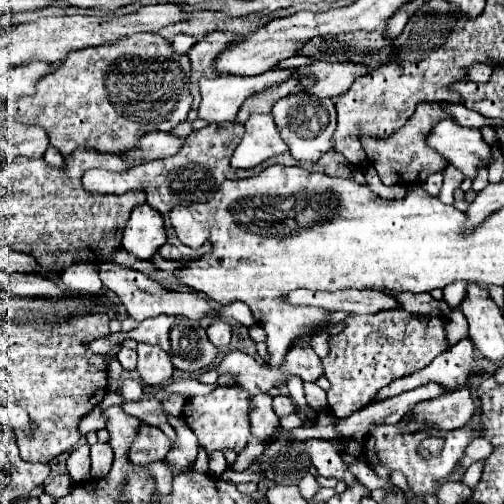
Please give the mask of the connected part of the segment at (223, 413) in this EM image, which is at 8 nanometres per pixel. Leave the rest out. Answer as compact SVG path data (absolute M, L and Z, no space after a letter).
M239 386L229 388L215 388L207 396L193 396L187 398L183 408L183 418L187 426L195 432L199 438L199 444L205 448L207 454L215 450L231 448L235 452L241 452L247 444L247 438L251 434L249 430L249 400L253 396L247 394L247 390L239 390Z

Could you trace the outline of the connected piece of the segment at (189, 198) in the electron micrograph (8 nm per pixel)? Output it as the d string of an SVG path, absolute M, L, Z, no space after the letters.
M217 130L217 136L213 134L213 162L209 158L209 146L205 144L205 134L201 138L201 132L195 132L189 136L189 144L185 144L175 156L161 158L161 160L151 160L141 166L135 166L127 172L107 172L107 170L89 170L83 176L83 188L91 194L125 194L129 190L145 190L147 194L147 204L153 206L155 210L161 212L165 218L165 228L167 228L167 242L159 248L159 254L167 260L177 260L177 262L187 262L201 258L203 254L211 252L209 246L201 246L199 250L188 250L188 246L179 242L177 234L173 234L171 222L169 222L169 212L179 206L179 204L193 204L193 202L205 202L213 196L217 186L225 180L235 180L235 178L245 178L245 170L235 170L229 166L229 152L233 152L233 144L227 138L225 132Z

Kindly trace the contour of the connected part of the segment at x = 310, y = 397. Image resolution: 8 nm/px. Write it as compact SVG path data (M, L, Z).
M305 384L305 400L315 412L325 412L329 410L327 404L327 394L317 386L317 384Z

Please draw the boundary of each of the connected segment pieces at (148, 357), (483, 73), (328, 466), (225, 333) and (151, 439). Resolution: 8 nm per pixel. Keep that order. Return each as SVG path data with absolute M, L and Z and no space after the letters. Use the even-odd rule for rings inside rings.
M139 344L137 354L137 374L143 386L163 386L173 376L173 364L169 360L169 354L163 352L159 346Z
M475 64L475 66L471 66L471 70L467 72L467 78L473 80L473 82L487 84L489 78L491 78L491 66L487 66L487 64Z
M307 440L305 444L307 444L307 453L311 462L319 474L353 484L355 476L349 472L349 464L343 462L341 452L331 448L329 442L325 442L325 440Z
M225 320L217 322L215 326L209 326L209 328L207 328L207 334L209 334L209 340L211 340L217 348L225 348L225 346L229 346L229 342L231 342L231 326L229 326Z
M143 424L131 446L129 460L137 466L147 466L149 462L163 460L169 450L171 450L171 440L159 428Z

